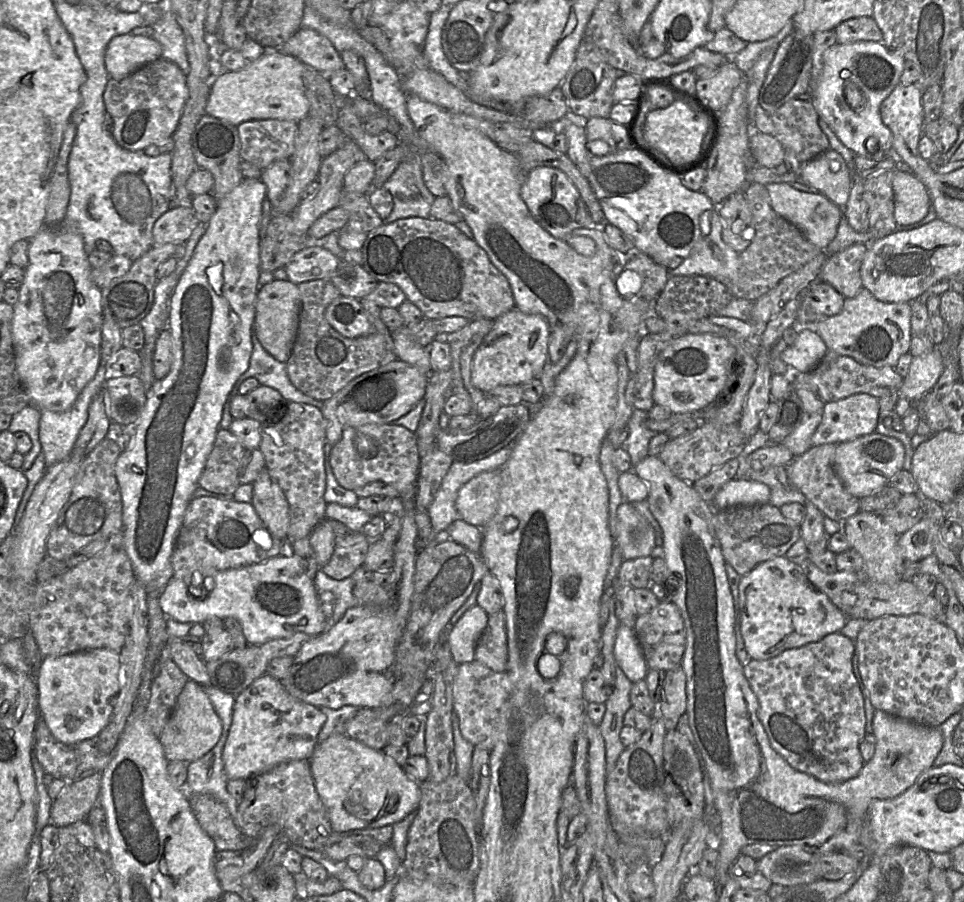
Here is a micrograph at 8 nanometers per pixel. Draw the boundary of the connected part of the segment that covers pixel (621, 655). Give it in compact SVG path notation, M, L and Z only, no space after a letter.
M623 624L618 625L614 643L614 657L618 666L632 683L645 679L648 666L634 628Z

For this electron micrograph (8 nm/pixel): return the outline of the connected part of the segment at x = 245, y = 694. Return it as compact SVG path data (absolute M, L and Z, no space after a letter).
M265 674L237 695L222 759L228 780L243 779L265 773L275 766L310 758L318 744L326 715L287 692L280 680Z

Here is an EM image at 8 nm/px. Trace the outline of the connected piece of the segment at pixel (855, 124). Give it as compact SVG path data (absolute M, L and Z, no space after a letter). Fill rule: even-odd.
M883 42L835 43L825 50L822 74L810 90L813 105L819 119L826 122L855 155L871 158L870 142L874 142L875 150L878 143L880 150L892 152L892 132L881 119L880 105L900 83L904 62L905 59L901 55L889 49ZM848 84L855 85L862 93L862 107L857 105L853 108L847 102L845 87Z

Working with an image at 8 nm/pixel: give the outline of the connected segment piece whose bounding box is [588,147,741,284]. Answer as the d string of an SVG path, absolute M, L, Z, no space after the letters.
M639 147L616 153L609 153L603 156L592 155L590 159L590 167L591 171L590 175L588 176L588 182L601 206L606 222L618 227L626 235L628 235L635 245L636 252L649 256L656 263L665 267L670 276L708 276L721 281L724 284L729 284L730 282L734 282L736 280L741 264L740 253L733 250L722 240L723 222L718 213L719 206L714 205L703 191L692 191L688 189L682 181L682 176L684 176L684 173L680 173L656 161L644 149Z

